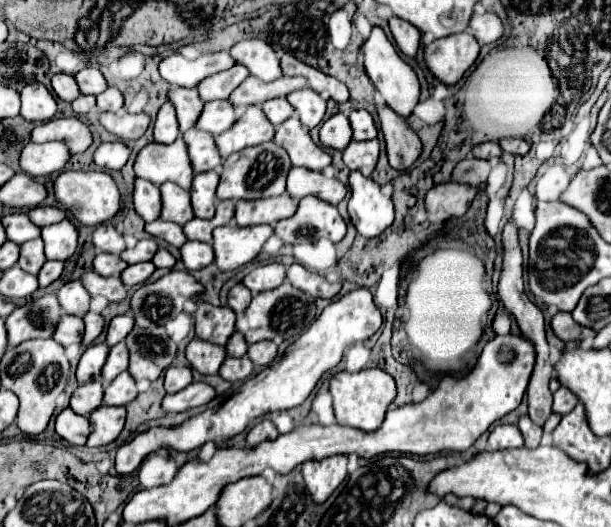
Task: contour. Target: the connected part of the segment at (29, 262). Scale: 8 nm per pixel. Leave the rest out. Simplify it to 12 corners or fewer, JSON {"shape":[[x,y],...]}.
{"shape":[[43,240],[21,244],[17,266],[37,274],[45,264]]}

